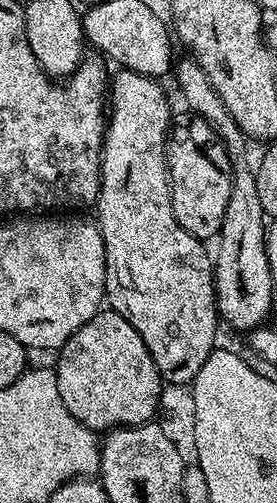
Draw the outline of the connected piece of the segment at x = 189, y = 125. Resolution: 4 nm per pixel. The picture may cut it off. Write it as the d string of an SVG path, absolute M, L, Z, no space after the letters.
M186 114L173 119L166 139L170 203L180 228L192 236L210 240L222 229L224 212L228 208L231 161L226 154L226 143L218 138L215 130L203 118Z

